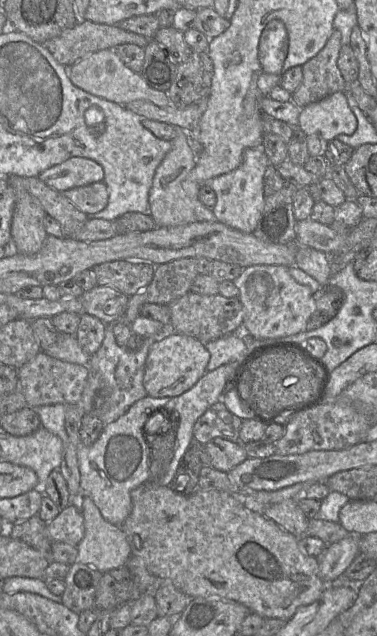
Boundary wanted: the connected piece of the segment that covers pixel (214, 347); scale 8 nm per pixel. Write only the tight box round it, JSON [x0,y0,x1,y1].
[204,332,251,371]

